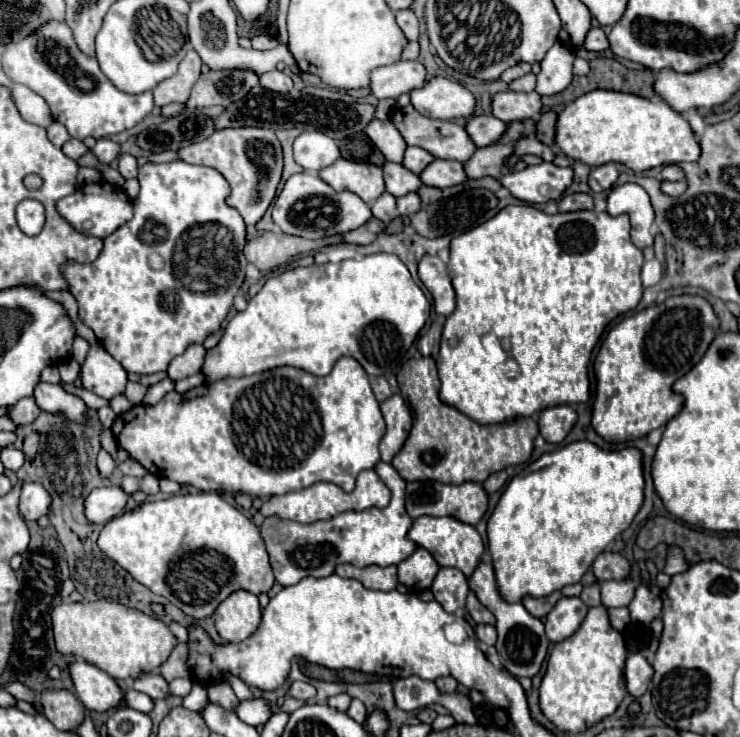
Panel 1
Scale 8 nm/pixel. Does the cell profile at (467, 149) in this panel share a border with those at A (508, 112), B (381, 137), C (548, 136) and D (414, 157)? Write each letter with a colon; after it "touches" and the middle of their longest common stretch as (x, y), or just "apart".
A: apart
B: touches (399, 132)
C: apart
D: touches (424, 149)

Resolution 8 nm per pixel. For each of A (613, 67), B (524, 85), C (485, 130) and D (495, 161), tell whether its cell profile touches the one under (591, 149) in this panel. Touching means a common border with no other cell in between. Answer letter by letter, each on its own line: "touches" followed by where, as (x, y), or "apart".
A: touches (630, 93)
B: apart
C: apart
D: apart

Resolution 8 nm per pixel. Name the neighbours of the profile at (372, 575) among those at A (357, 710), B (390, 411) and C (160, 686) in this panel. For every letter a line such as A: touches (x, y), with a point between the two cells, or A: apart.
A: apart
B: apart
C: apart

